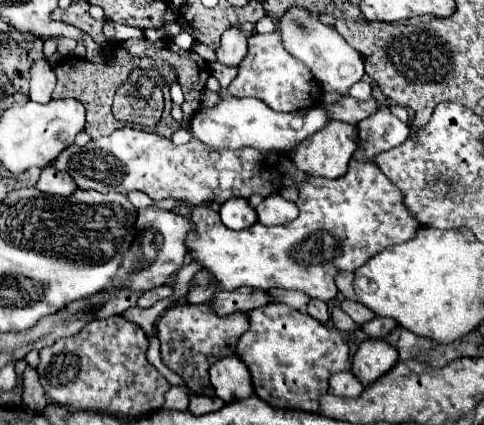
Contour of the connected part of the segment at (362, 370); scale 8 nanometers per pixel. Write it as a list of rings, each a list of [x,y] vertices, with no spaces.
[[[366,339],[358,345],[352,359],[354,377],[366,387],[388,373],[398,361],[398,353],[384,339]]]

